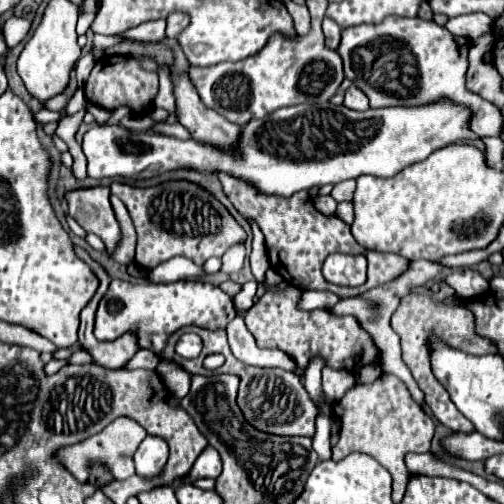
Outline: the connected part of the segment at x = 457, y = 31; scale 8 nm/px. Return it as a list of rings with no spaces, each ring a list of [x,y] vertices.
[[[466,14],[466,16],[456,16],[446,22],[446,28],[454,36],[464,36],[468,40],[476,40],[478,36],[486,34],[492,30],[492,18],[486,14]]]

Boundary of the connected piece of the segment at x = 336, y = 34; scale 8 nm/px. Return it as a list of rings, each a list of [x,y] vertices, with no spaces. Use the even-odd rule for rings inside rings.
[[[324,18],[324,24],[322,24],[322,30],[324,30],[324,36],[326,36],[326,46],[330,50],[336,50],[338,44],[340,44],[340,34],[342,34],[342,28],[330,20],[330,18]]]

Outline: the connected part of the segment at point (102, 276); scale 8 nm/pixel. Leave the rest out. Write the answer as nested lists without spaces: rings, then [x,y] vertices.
[[[74,246],[74,252],[92,268],[92,272],[100,280],[98,290],[80,313],[80,340],[78,342],[80,342],[82,350],[94,358],[96,364],[100,364],[104,368],[124,368],[124,364],[138,352],[138,344],[134,344],[134,336],[122,336],[114,342],[98,342],[93,334],[98,304],[108,290],[112,278],[108,276],[108,272],[98,262],[94,262],[88,256],[86,250],[82,250],[80,246]]]

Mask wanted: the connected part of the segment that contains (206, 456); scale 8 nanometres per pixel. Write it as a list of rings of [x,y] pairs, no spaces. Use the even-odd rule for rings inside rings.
[[[206,448],[198,460],[194,462],[192,470],[190,470],[190,476],[186,476],[184,480],[176,480],[174,484],[170,484],[170,488],[176,488],[178,484],[182,482],[194,482],[198,478],[218,478],[222,472],[222,462],[220,462],[220,454],[214,450],[214,448]]]

